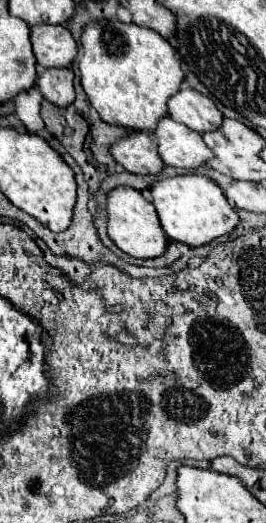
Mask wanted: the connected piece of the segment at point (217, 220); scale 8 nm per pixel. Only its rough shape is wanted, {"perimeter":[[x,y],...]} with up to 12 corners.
{"perimeter":[[207,176],[157,180],[165,234],[191,248],[231,234],[239,214]]}

